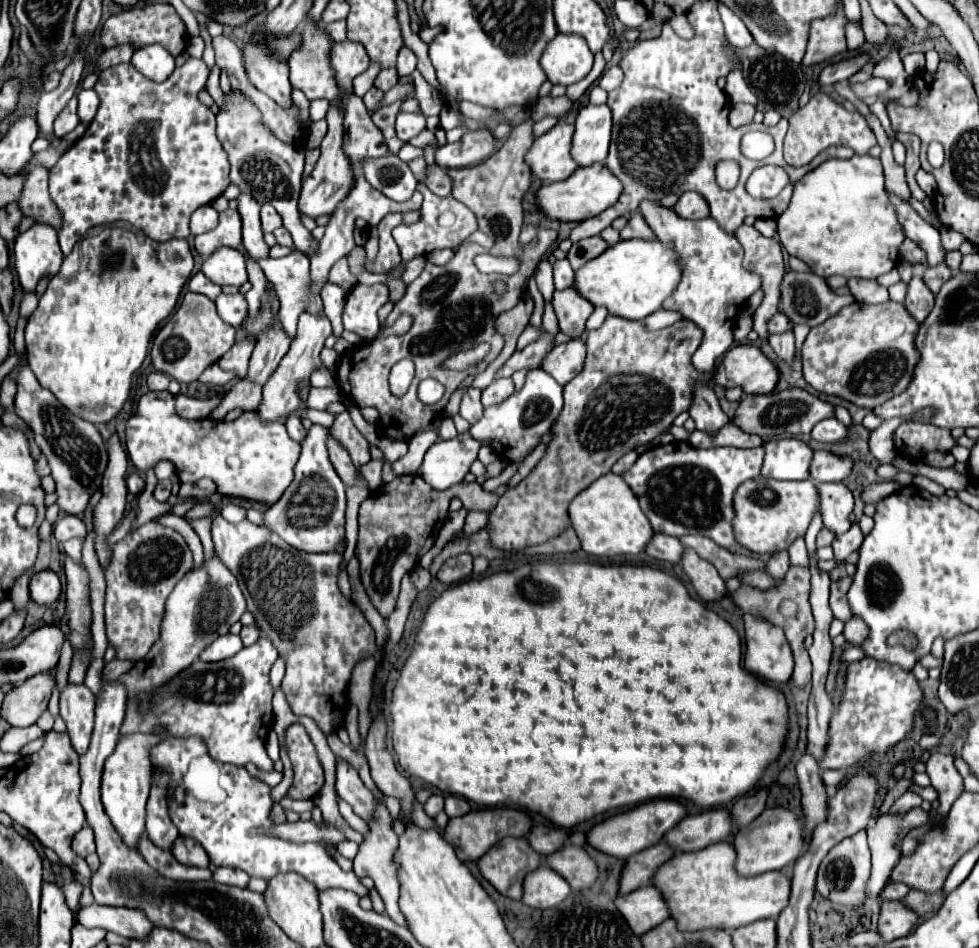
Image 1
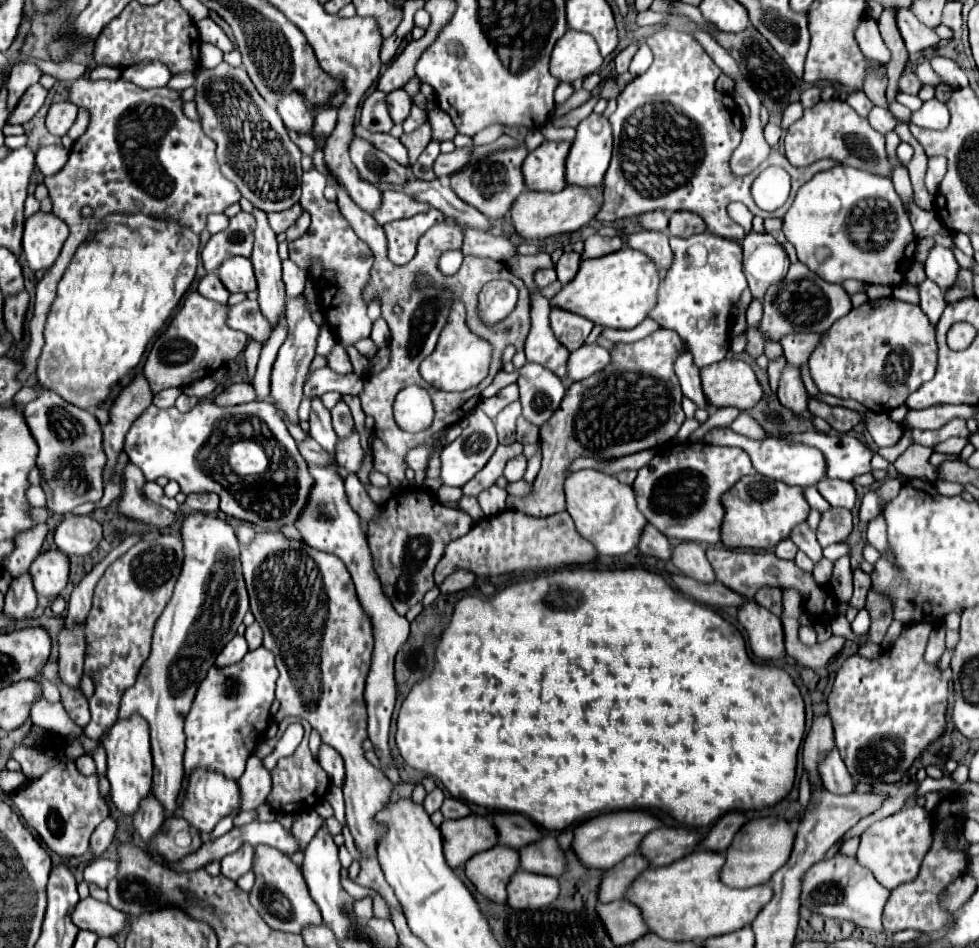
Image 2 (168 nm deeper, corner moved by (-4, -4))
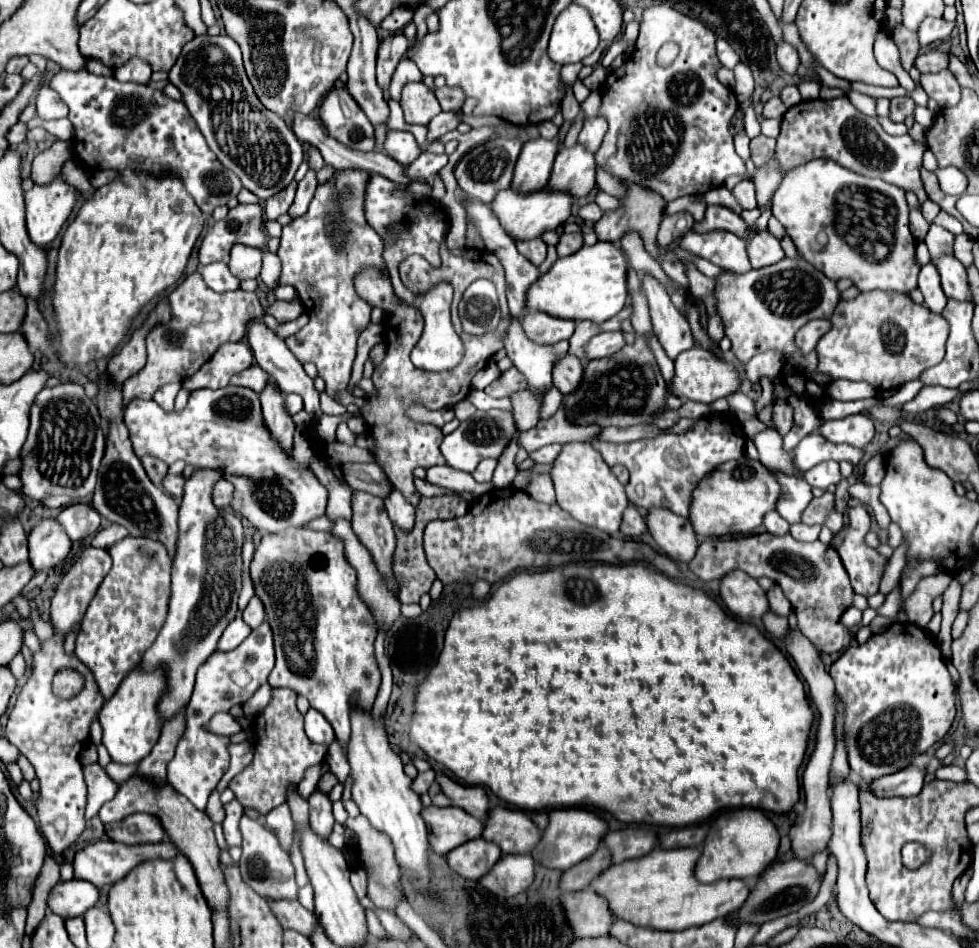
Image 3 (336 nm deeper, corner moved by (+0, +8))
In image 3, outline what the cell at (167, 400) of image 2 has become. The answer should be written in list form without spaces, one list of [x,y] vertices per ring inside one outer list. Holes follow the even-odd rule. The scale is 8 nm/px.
[[[176,383],[176,385],[164,385],[164,389],[158,389],[158,391],[156,391],[154,401],[160,403],[164,411],[172,411],[172,407],[174,407],[174,397],[178,395],[178,391],[180,391],[180,383]]]

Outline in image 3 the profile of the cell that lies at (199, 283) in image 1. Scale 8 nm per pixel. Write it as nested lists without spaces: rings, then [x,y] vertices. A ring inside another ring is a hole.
[[[224,261],[212,263],[212,265],[204,265],[198,271],[204,277],[206,285],[210,289],[214,289],[216,293],[224,293],[224,291],[230,291],[230,289],[238,289],[240,287],[240,279],[236,279],[230,273],[230,269],[228,269],[228,265]]]

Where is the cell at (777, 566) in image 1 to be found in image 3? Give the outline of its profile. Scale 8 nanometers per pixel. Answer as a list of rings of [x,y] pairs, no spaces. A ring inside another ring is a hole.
[[[770,511],[764,515],[764,523],[766,531],[772,531],[774,535],[784,535],[788,533],[788,521],[784,521],[776,511]]]

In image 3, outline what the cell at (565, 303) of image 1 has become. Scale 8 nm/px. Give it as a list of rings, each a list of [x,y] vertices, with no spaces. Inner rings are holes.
[[[524,311],[520,321],[526,337],[538,345],[552,345],[562,339],[568,339],[574,333],[574,325],[576,325],[574,321],[556,319],[540,311],[532,311],[532,313]]]

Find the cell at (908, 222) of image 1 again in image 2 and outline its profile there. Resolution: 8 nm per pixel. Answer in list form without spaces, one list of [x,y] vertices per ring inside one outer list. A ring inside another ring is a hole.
[[[938,245],[932,247],[924,267],[926,267],[926,277],[932,279],[934,283],[938,283],[942,291],[946,291],[954,283],[956,273],[960,269],[952,251],[946,247],[938,247]]]

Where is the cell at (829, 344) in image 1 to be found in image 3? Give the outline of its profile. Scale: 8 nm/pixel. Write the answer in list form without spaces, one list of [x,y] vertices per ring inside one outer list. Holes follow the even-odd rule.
[[[880,291],[860,293],[852,301],[838,303],[832,315],[832,331],[828,331],[816,345],[818,351],[818,369],[822,373],[832,375],[834,379],[850,379],[850,381],[866,381],[874,385],[878,391],[888,391],[894,387],[902,387],[904,383],[918,379],[928,367],[938,365],[944,359],[944,345],[950,333],[950,325],[942,315],[932,313],[930,309],[916,305],[910,297],[888,295]]]

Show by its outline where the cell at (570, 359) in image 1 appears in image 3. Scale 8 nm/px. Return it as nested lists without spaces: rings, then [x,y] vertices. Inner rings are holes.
[[[610,331],[610,333],[598,333],[596,337],[590,339],[586,345],[588,359],[598,359],[598,357],[610,357],[616,351],[620,351],[626,345],[624,333],[622,331]]]

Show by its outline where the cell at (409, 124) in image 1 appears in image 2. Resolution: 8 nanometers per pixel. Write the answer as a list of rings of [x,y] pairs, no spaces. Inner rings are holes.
[[[398,89],[398,91],[392,91],[388,93],[386,97],[386,103],[388,103],[388,111],[390,111],[390,117],[396,125],[402,125],[408,115],[410,115],[410,109],[412,109],[412,101],[408,97],[408,93],[404,89]]]

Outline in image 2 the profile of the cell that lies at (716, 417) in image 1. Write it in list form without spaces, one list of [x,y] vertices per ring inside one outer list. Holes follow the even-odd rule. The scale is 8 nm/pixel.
[[[682,353],[682,357],[678,357],[676,361],[676,375],[680,379],[682,385],[682,393],[692,399],[698,409],[706,409],[710,411],[712,405],[708,403],[704,391],[702,391],[702,383],[700,383],[700,369],[696,369],[696,365],[692,363],[692,355],[690,353]]]

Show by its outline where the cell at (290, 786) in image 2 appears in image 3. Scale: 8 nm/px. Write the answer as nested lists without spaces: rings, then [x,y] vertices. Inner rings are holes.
[[[282,687],[272,689],[272,699],[268,707],[262,709],[260,715],[254,719],[252,733],[254,759],[230,781],[230,789],[246,809],[256,809],[264,817],[270,809],[286,801],[286,789],[290,783],[298,785],[310,765],[318,765],[324,761],[328,745],[312,743],[306,737],[304,719],[296,707],[296,693]]]

